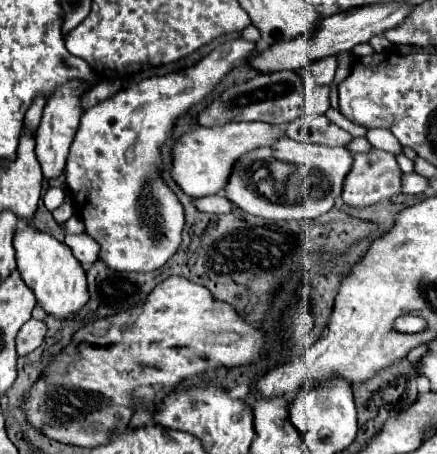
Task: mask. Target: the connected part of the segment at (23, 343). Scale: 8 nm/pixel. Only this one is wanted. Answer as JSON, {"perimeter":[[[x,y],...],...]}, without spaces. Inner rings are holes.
{"perimeter":[[[30,319],[18,333],[16,337],[16,351],[18,355],[26,355],[30,351],[34,351],[36,347],[42,345],[44,341],[44,335],[46,335],[48,327],[44,321],[38,321],[38,319]]]}

